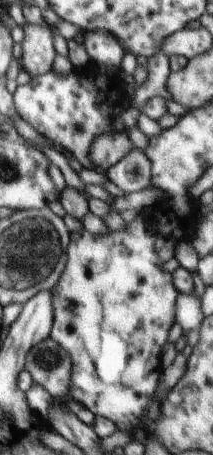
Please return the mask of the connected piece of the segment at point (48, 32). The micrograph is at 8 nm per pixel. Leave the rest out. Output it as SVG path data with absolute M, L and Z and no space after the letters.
M45 21L41 24L26 23L24 39L21 43L23 54L20 65L32 76L44 75L52 71L56 57L52 28Z

